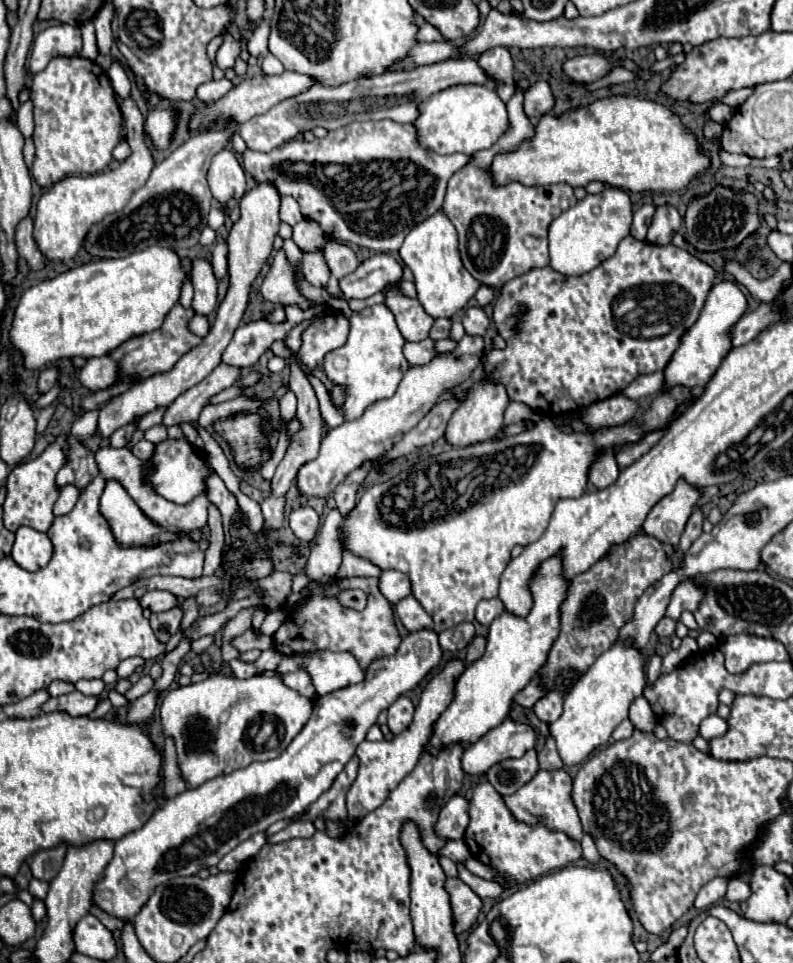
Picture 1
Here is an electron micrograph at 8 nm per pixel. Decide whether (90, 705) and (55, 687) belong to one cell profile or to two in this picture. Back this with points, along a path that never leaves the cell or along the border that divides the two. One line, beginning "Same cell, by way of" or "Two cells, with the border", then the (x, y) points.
Two cells, with the border (50, 697), (60, 697), (60, 695), (67, 695), (68, 693), (73, 693), (75, 690)

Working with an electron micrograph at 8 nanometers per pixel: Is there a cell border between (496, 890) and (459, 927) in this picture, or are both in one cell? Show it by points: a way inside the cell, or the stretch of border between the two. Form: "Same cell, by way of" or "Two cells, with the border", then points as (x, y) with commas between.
Two cells, with the border (457, 878), (460, 878), (464, 883), (466, 883), (466, 885), (468, 885), (468, 887), (471, 887), (483, 899)

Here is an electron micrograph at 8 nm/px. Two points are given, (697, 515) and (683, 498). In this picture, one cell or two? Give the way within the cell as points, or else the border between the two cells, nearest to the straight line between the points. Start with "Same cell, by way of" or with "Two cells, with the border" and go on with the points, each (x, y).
Two cells, with the border (675, 548), (679, 545), (682, 533), (686, 528), (686, 523), (695, 506), (697, 506)

